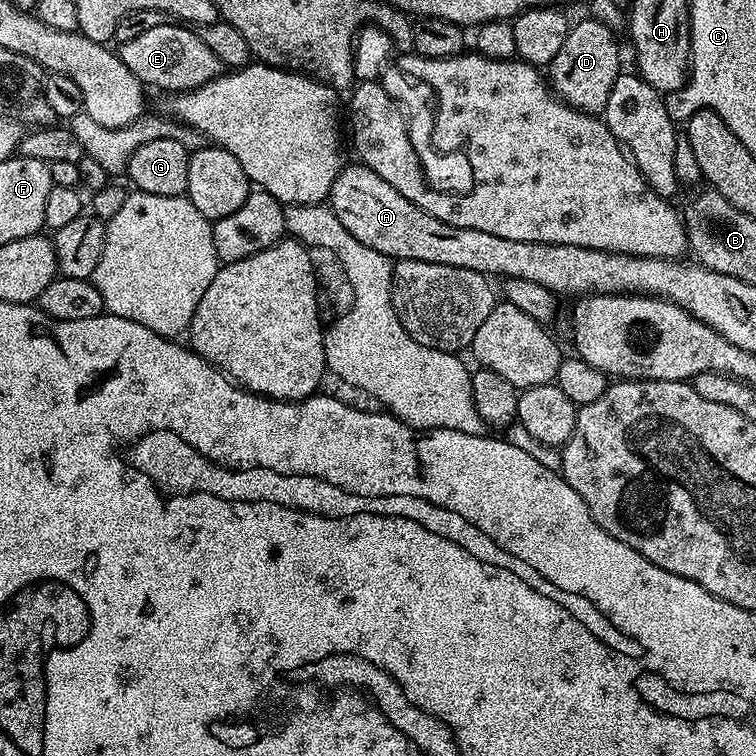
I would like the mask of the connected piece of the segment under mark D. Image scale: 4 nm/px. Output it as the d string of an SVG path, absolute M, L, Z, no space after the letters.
M583 18L571 25L566 34L566 42L562 42L562 50L558 50L558 54L554 54L554 58L546 66L546 79L553 92L564 101L565 104L569 104L571 108L577 108L579 112L591 112L593 114L603 113L604 107L606 106L606 98L610 98L610 90L614 90L614 82L622 74L622 68L620 68L620 46L616 42L618 40L617 33L611 32L610 29L607 29L606 26L591 18Z

